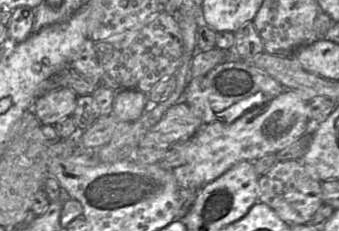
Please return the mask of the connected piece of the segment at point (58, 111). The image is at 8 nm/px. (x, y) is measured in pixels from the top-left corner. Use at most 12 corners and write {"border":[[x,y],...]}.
{"border":[[61,87],[38,97],[32,110],[42,125],[72,116],[77,95]]}

